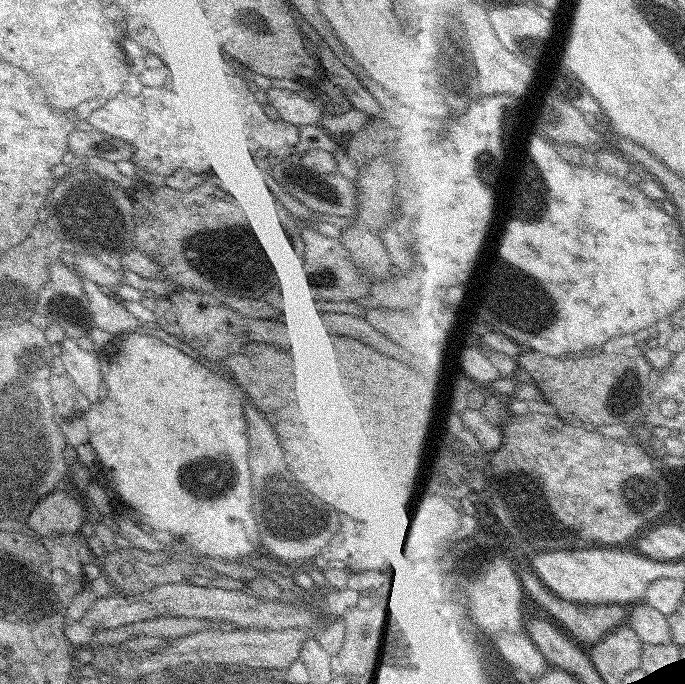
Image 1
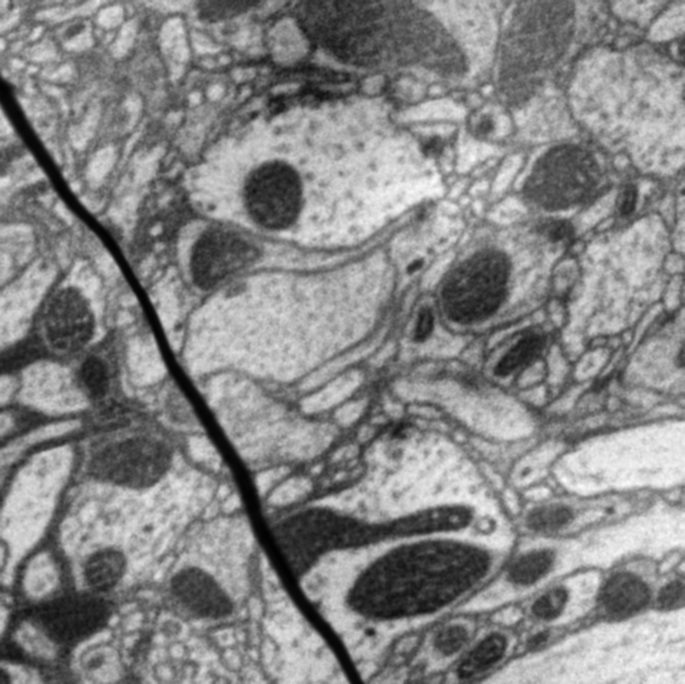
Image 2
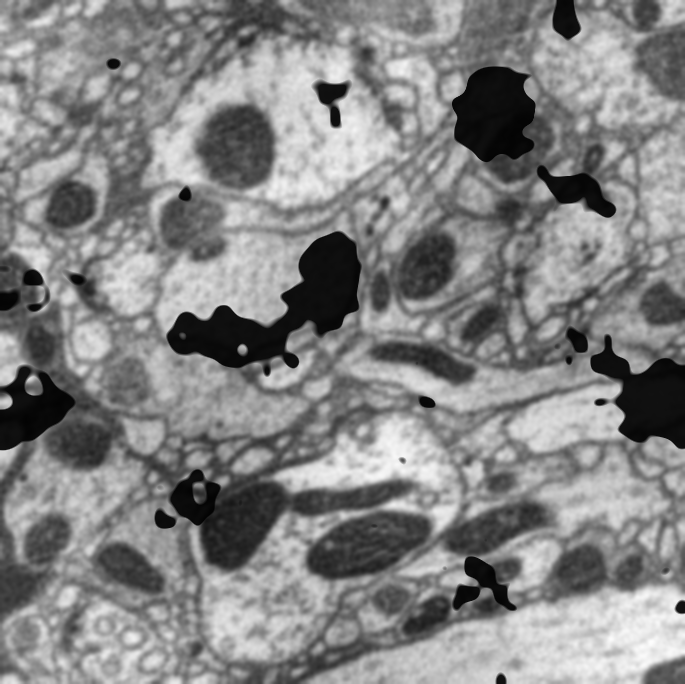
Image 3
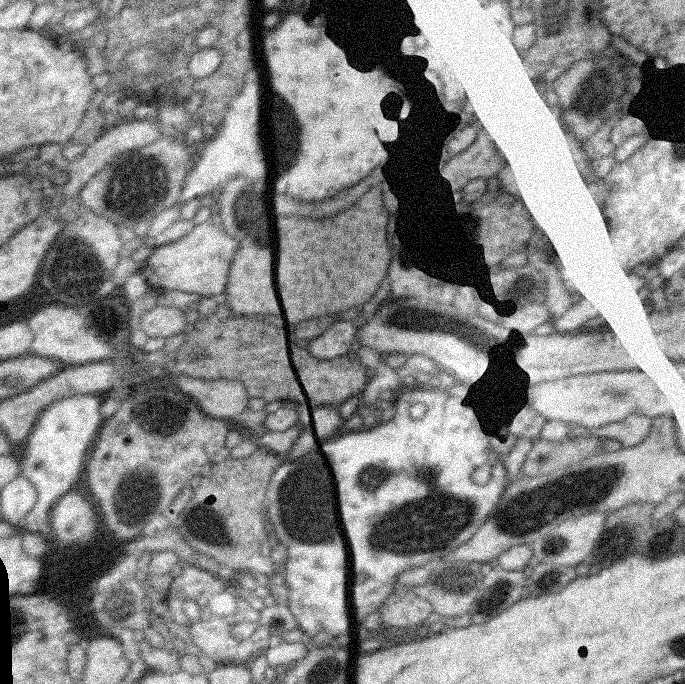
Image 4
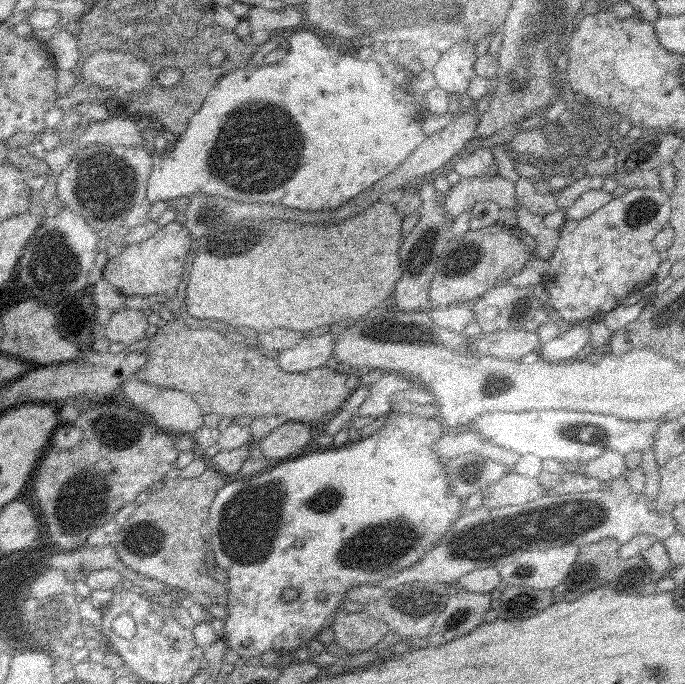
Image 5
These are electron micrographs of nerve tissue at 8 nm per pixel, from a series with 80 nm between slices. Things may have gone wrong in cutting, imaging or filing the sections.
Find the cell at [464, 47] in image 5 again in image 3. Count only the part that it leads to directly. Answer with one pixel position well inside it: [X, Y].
[418, 67]

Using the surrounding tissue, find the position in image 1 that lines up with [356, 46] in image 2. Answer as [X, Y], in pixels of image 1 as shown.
[42, 457]

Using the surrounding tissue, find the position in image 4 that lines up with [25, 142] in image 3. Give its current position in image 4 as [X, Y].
[95, 113]

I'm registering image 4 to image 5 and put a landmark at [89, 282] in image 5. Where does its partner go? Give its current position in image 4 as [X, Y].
[121, 283]

